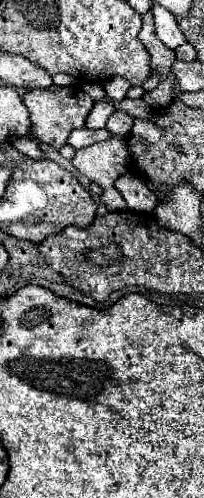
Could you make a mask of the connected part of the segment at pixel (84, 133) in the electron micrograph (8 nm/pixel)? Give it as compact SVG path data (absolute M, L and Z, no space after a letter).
M79 128L79 130L73 130L73 134L69 134L69 140L67 144L73 146L75 150L83 148L83 146L89 146L89 144L95 144L99 140L107 140L111 134L107 130L87 130L87 128Z

